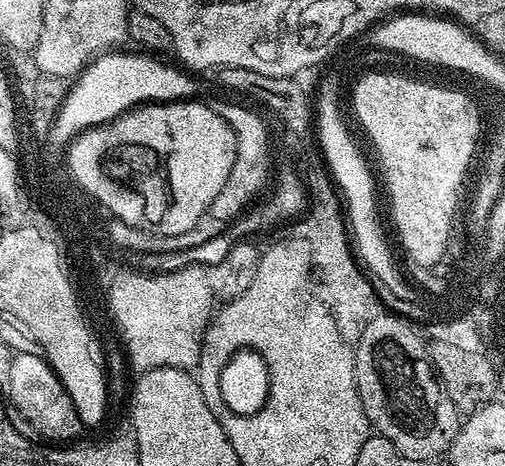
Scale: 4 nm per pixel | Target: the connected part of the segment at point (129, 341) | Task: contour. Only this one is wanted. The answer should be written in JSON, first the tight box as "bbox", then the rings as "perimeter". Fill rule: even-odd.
{"bbox":[108,266,214,372],"perimeter":[[[189,266],[177,271],[160,274],[141,274],[128,269],[127,278],[119,279],[108,291],[115,308],[114,327],[120,330],[124,338],[123,350],[129,364],[137,367],[137,372],[153,371],[159,367],[173,367],[179,371],[191,372],[200,366],[200,347],[204,343],[204,333],[208,329],[214,314],[212,295],[214,296],[214,279],[208,276],[207,266]]]}

